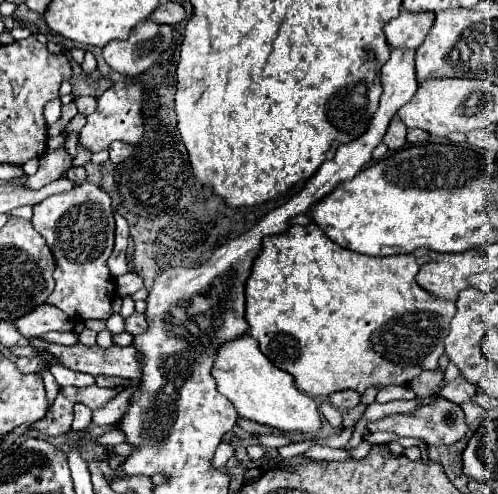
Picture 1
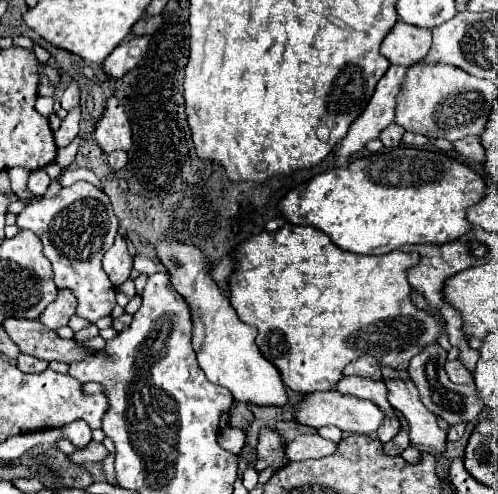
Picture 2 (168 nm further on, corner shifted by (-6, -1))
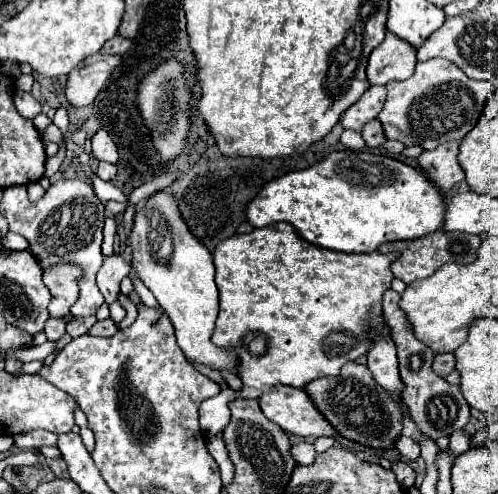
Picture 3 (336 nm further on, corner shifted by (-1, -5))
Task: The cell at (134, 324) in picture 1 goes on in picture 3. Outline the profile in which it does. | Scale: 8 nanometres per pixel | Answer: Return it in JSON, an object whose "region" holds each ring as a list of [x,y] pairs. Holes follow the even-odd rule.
{"region":[[[108,318],[108,320],[100,320],[100,322],[96,322],[96,324],[90,328],[88,334],[92,334],[92,336],[114,336],[116,332],[118,332],[116,322],[114,322],[112,318]]]}

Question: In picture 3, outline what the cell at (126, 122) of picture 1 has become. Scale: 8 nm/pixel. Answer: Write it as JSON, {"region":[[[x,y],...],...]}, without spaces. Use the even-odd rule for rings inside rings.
{"region":[[[100,128],[94,136],[92,136],[92,154],[98,158],[98,160],[104,160],[104,162],[118,162],[118,148],[114,144],[114,140],[110,138],[108,130]]]}

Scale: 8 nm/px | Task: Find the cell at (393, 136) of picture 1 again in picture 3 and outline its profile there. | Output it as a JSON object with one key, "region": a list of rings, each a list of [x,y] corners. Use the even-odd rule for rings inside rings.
{"region":[[[378,120],[370,122],[368,126],[364,126],[364,130],[362,130],[362,138],[366,140],[366,146],[370,146],[370,148],[374,148],[374,146],[382,146],[382,144],[386,142],[386,134],[384,134],[384,130],[382,130],[382,126],[380,126]]]}

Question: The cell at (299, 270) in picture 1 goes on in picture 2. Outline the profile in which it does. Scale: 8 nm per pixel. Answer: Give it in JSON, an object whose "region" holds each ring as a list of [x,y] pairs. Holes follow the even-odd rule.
{"region":[[[285,224],[281,226],[279,230],[275,232],[259,232],[251,238],[247,238],[245,242],[241,242],[235,250],[233,250],[233,258],[235,258],[235,270],[233,274],[229,276],[229,302],[231,306],[235,308],[237,316],[241,322],[249,324],[249,326],[255,326],[257,328],[257,338],[255,338],[255,344],[257,348],[261,350],[261,354],[279,370],[281,374],[281,380],[287,388],[295,390],[295,392],[317,392],[317,390],[331,390],[335,388],[335,384],[343,378],[343,368],[363,356],[363,354],[371,354],[373,358],[377,358],[379,364],[383,366],[391,366],[395,370],[407,370],[407,360],[411,360],[423,346],[431,344],[437,340],[437,334],[439,330],[445,330],[445,324],[439,324],[437,320],[433,320],[429,314],[425,314],[423,310],[415,308],[411,298],[409,298],[409,292],[411,292],[411,286],[405,278],[405,270],[409,266],[417,266],[419,264],[419,254],[417,252],[405,253],[401,250],[395,250],[391,254],[383,254],[383,256],[359,256],[359,254],[353,254],[353,252],[345,252],[341,248],[337,248],[321,230],[315,230],[311,226],[295,226],[295,224]]]}

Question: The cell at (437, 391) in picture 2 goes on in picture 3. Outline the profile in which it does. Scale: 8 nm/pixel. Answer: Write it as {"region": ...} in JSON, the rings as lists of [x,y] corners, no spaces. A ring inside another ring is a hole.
{"region":[[[388,290],[384,294],[384,314],[386,322],[392,328],[392,340],[398,346],[398,362],[400,362],[400,378],[404,382],[404,402],[410,408],[412,418],[420,426],[420,430],[430,438],[450,436],[454,430],[462,430],[470,420],[470,406],[462,398],[462,392],[456,384],[448,384],[444,378],[436,376],[432,370],[434,352],[428,350],[424,342],[418,342],[414,338],[414,330],[410,330],[410,322],[406,322],[406,314],[402,314],[402,308],[398,306],[400,294],[394,290]]]}

